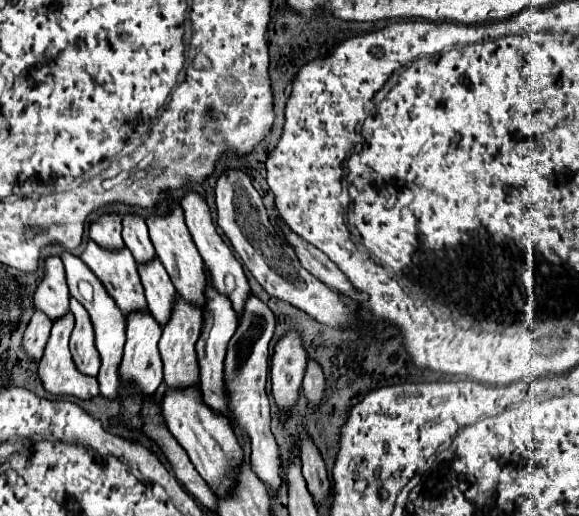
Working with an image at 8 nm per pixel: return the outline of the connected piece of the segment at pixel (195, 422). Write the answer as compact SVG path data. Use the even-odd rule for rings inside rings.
M197 385L167 387L161 399L161 409L169 431L187 451L197 473L209 483L209 487L219 497L225 497L225 493L229 493L235 485L235 469L243 461L243 451L235 439L229 419L205 405L201 389Z

